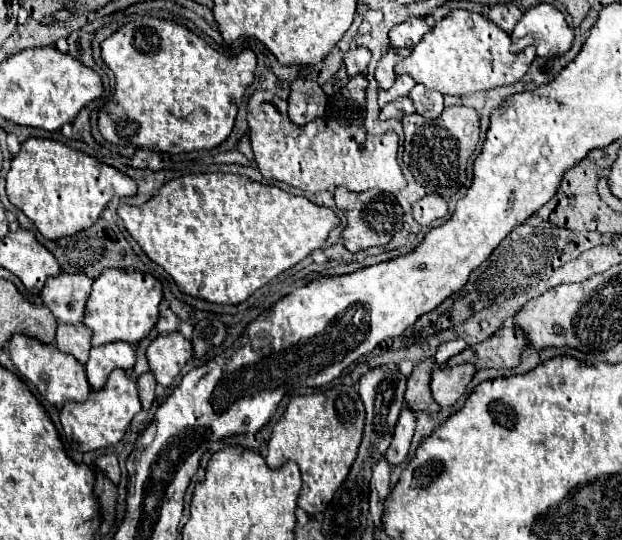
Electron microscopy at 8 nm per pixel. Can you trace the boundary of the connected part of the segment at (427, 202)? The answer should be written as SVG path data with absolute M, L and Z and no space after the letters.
M429 194L413 204L413 218L421 226L429 226L433 220L439 220L447 214L447 202L435 194Z

